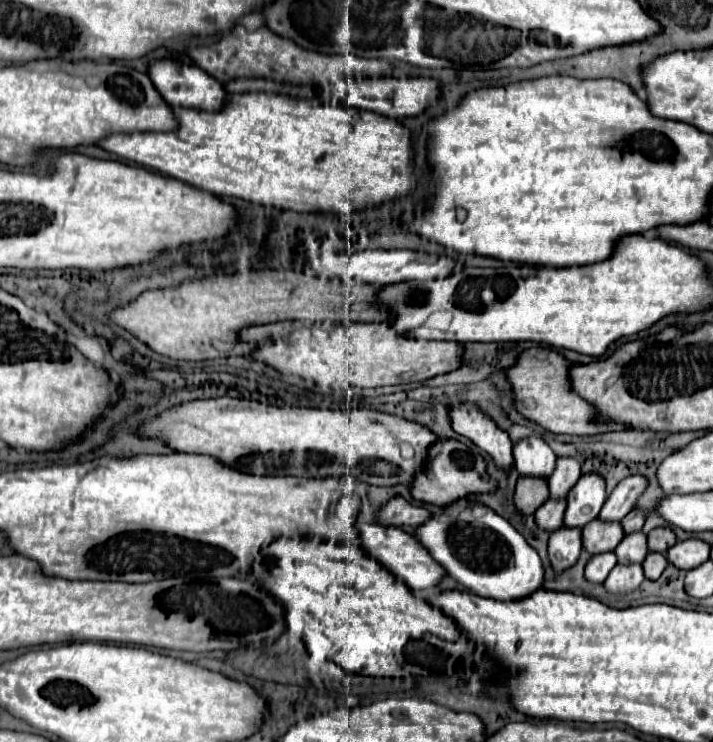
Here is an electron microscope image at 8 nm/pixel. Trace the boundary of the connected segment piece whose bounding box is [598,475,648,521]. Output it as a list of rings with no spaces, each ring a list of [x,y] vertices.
[[[632,475],[622,479],[612,491],[612,495],[606,499],[598,517],[604,521],[622,521],[634,509],[638,497],[644,493],[646,487],[648,479],[642,475]]]

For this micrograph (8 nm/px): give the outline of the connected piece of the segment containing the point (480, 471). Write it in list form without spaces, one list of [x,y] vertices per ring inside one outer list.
[[[438,441],[430,447],[428,459],[426,459],[426,469],[422,475],[418,475],[412,485],[412,497],[436,507],[448,507],[458,499],[464,499],[468,495],[480,495],[480,493],[492,493],[496,491],[496,483],[488,477],[486,473],[486,461],[478,451],[468,449],[460,441]]]

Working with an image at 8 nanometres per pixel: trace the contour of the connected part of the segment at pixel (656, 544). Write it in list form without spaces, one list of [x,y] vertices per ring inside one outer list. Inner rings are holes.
[[[658,527],[648,533],[648,547],[650,551],[666,553],[676,543],[676,535],[670,527]]]

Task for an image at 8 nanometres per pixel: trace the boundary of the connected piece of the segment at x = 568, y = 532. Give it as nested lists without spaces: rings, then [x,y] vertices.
[[[556,529],[550,533],[548,557],[556,571],[564,571],[572,567],[582,551],[582,531],[580,529]]]

